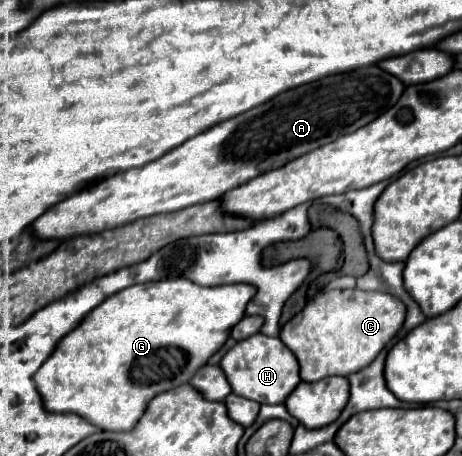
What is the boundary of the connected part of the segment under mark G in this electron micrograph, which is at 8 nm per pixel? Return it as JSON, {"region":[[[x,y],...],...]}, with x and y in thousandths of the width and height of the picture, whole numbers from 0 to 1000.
{"region":[[[355,612],[355,616],[329,616],[329,621],[312,621],[312,625],[286,625],[277,634],[264,634],[255,638],[255,647],[242,647],[234,651],[225,664],[216,664],[208,678],[199,678],[182,700],[177,708],[152,726],[139,743],[130,743],[130,752],[121,757],[117,774],[100,787],[100,796],[78,814],[74,822],[74,840],[95,875],[95,893],[104,901],[117,901],[117,906],[165,906],[165,910],[177,910],[190,928],[208,932],[212,941],[229,941],[229,945],[281,945],[299,923],[303,914],[312,910],[320,884],[355,862],[355,857],[368,857],[368,853],[381,853],[390,844],[403,844],[420,818],[489,752],[502,717],[528,695],[528,682],[532,682],[532,669],[537,660],[550,651],[554,643],[554,629],[545,625],[532,625],[532,621],[511,621],[511,625],[476,625],[476,629],[433,629],[407,612]]]}

